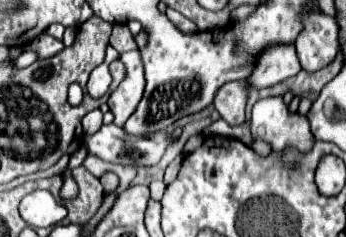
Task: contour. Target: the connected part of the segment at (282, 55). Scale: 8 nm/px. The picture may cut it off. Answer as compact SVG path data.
M274 45L260 55L258 65L256 65L254 73L250 75L250 83L252 83L252 87L270 87L288 77L294 77L300 71L302 71L302 67L298 63L294 47L292 45L282 45L282 47Z

